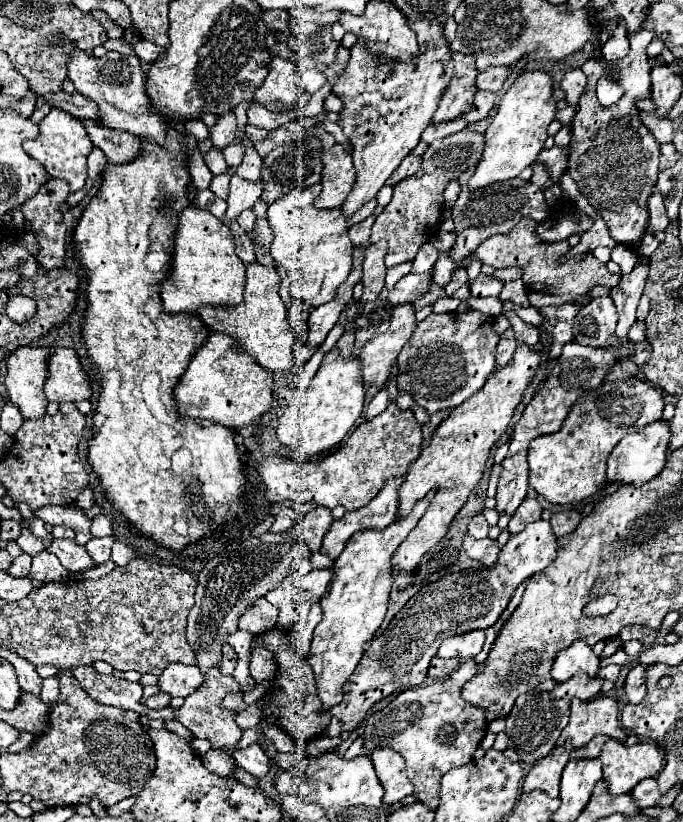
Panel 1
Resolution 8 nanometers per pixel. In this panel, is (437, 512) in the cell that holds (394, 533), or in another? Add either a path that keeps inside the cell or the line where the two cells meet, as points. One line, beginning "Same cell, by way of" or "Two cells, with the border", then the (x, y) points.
Two cells, with the border (394, 553), (401, 545), (401, 542), (408, 538), (411, 530), (417, 526), (425, 510), (428, 508), (434, 493)

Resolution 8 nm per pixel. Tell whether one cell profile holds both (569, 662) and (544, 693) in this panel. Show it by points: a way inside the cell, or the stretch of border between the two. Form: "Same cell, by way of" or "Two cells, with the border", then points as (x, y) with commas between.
Two cells, with the border (551, 679), (557, 682), (566, 682), (578, 673), (585, 673), (592, 679), (596, 677)

